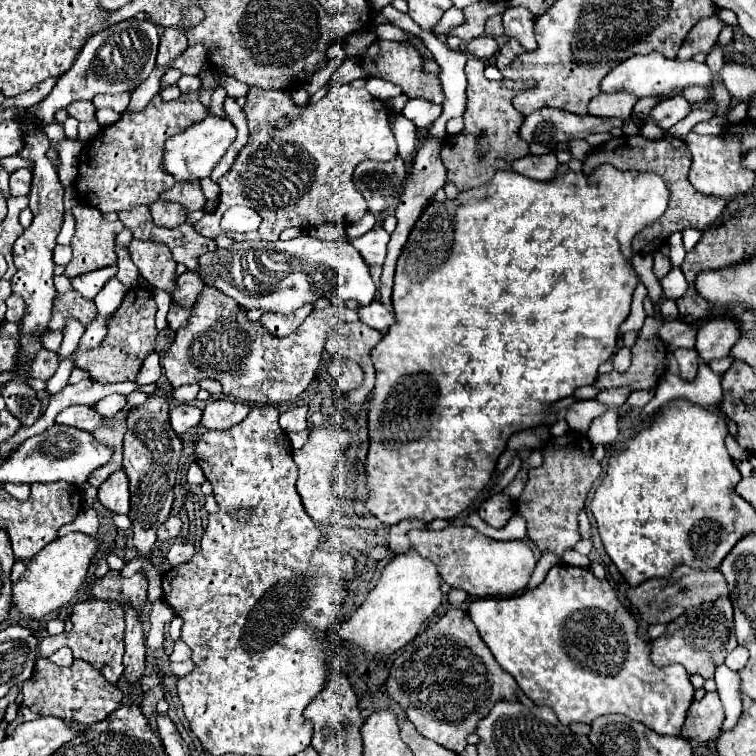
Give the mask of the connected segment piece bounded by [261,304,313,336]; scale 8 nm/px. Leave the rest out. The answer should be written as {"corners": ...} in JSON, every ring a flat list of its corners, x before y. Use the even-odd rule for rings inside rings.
{"corners":[[305,304,301,308,297,308,293,314,279,314,279,312,265,312,261,316,261,322,265,324,265,328,269,328,269,332,277,334,277,336,287,336,289,332,297,330,297,324,301,324,301,320,313,310,311,304]]}

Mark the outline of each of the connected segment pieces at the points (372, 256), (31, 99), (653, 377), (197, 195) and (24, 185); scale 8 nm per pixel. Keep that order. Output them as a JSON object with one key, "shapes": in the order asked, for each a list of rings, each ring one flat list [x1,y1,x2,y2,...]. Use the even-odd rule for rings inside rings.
{"shapes":[[[375,226,365,236,349,240,349,242,359,250,359,254,365,258,365,262,369,266,373,266,373,264,381,266,383,260,385,260,385,252,387,252,389,232,383,226]],[[47,78,47,80,39,82,35,88,31,88,29,92,23,92,23,94,19,96,19,108,37,106,37,104,53,90,55,84,57,84,57,78]],[[647,316,635,346,631,348,631,352,633,352,631,368,625,374,609,372,609,374,601,376,595,384,601,390,619,388,619,386,631,386,633,390,653,388,665,372,663,360,669,352,667,346,657,336,661,326,663,326,663,320,659,320,657,316]],[[199,182,197,184,175,184,171,190,161,194,161,200,167,202,179,202,183,204,189,212,201,210,205,204,205,194,201,192]],[[21,168,21,170,15,170,11,174,11,178,9,178,11,198,29,194,29,176,31,176,31,168]]]}

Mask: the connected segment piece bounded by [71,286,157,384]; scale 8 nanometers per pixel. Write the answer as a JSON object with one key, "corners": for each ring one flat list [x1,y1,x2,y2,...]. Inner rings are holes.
{"corners":[[133,286,125,294,121,306,111,314,107,320,107,336,103,342,87,352,73,352,73,364,75,368,85,370,91,380,99,384,109,384,109,382,125,382,125,380,135,380,143,358,149,352,155,352,155,338,157,338,157,328,155,328,155,312,157,304,153,300,153,292,149,288]]}

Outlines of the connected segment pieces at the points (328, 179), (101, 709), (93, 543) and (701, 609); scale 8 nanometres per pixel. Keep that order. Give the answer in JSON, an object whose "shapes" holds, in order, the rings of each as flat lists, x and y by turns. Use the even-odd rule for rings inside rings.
{"shapes":[[[337,84,329,88,329,92,315,104,297,106,287,90,263,90,259,86,251,86,247,96,247,104,243,106,243,112,247,116,249,124,249,142,243,146,239,156,235,158,231,170,219,178,219,204,215,212,205,214,197,224,197,232,207,238,215,238,219,234,227,234,233,240,279,240,279,234,289,228,307,228,307,226,321,226,325,222,333,222,337,226,347,226,347,222,359,220,367,212,365,198,357,192,353,184,353,168,365,160,391,160,397,156,397,142,389,128,389,108,373,98,365,88,353,88,349,84],[279,118,289,118,287,128,279,128],[259,198,259,214,265,214,265,220,255,232,247,234,235,234,235,232,223,232,219,226,219,220,225,210,229,210,235,204,245,204,255,208]],[[45,658,35,662,35,674,21,688,25,700,21,702,21,716,23,720,39,718,39,716,55,716,65,722,75,722,83,728,91,726,93,722,105,720,123,700,123,690,117,684,105,680,105,676,95,670,91,664,83,660,75,660,71,668,61,668]],[[77,532,49,542,45,548,41,548,29,560,25,574,13,584,13,588,11,588,13,606,25,618,43,618,49,612,63,608,75,596,79,586,83,584,85,574,89,570,89,562,99,550,101,550,101,544,97,538,77,534]],[[721,596,715,602,693,606,685,614,669,622,665,634,651,642,651,662,655,666,681,664,689,674,701,674,703,678,713,678,715,668,723,664,725,656,735,646,737,646,737,636,733,626,731,600,727,596]]]}

